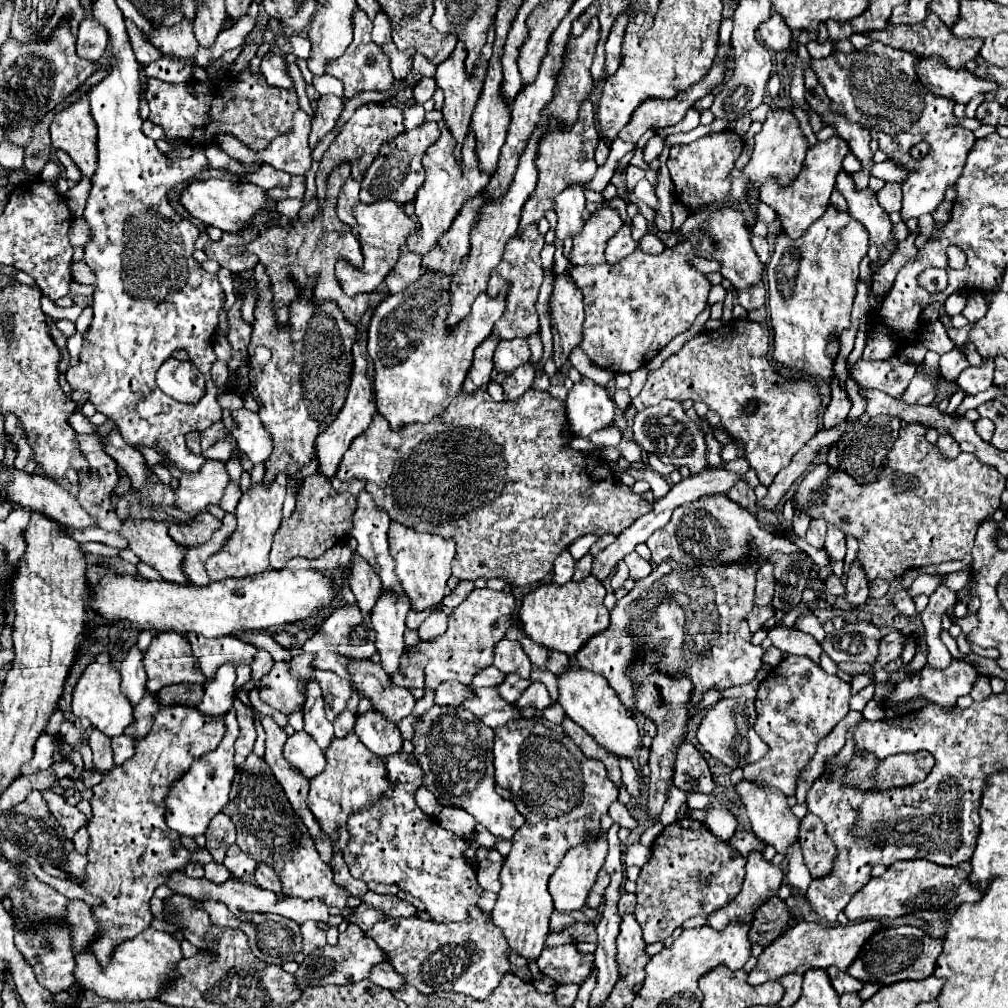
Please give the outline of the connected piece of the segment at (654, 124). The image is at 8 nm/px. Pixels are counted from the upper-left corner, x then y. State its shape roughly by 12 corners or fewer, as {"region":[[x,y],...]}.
{"region":[[717,47],[711,73],[675,101],[647,101],[619,139],[637,143],[645,131],[677,125],[693,103],[725,77],[731,47]]}

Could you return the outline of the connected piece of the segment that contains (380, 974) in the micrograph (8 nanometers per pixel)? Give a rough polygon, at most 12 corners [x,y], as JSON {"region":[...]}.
{"region":[[391,963],[375,965],[369,979],[389,991],[405,987]]}

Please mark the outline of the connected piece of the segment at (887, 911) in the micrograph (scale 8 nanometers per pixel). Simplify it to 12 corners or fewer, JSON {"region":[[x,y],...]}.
{"region":[[897,861],[859,889],[849,921],[979,901],[969,861]]}

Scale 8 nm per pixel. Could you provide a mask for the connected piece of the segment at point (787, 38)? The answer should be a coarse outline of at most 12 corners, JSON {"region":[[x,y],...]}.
{"region":[[773,13],[759,35],[777,53],[791,49],[793,33]]}

